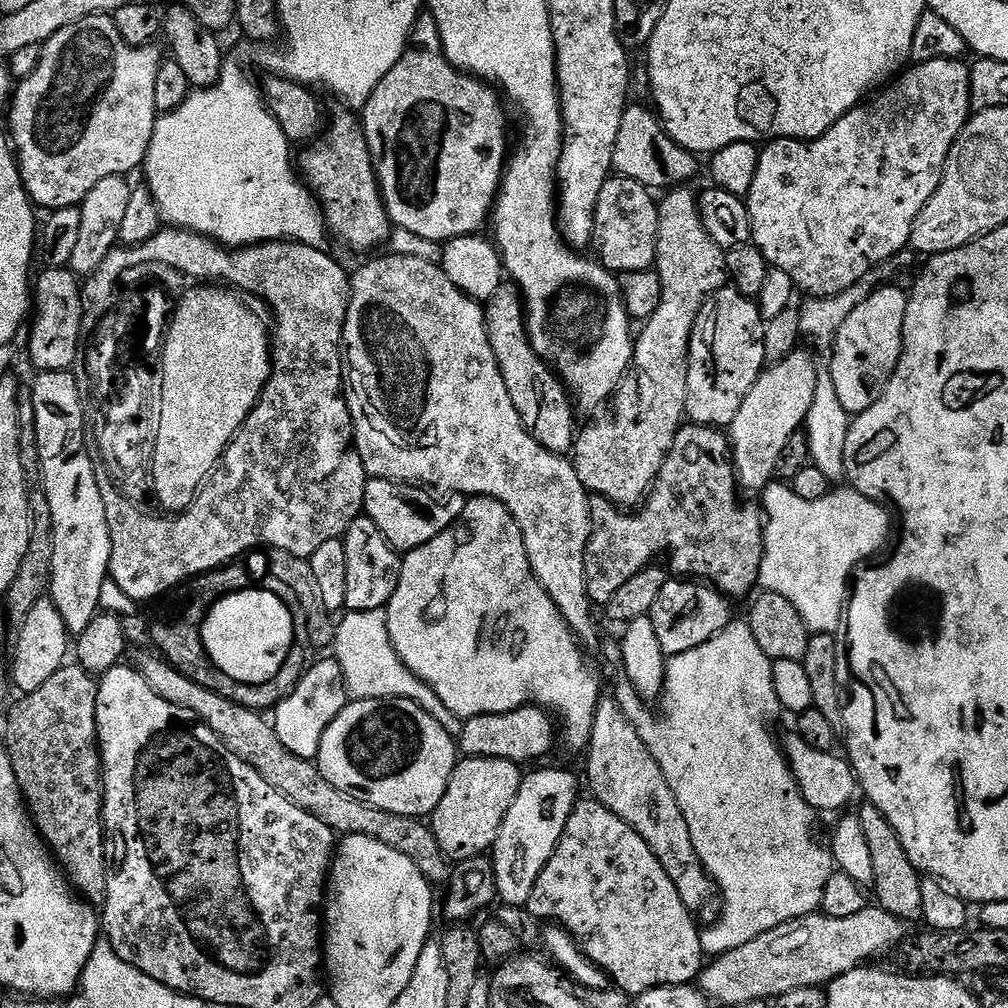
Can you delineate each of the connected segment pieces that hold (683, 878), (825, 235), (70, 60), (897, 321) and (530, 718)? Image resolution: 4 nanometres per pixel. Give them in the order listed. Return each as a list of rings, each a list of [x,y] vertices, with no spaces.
[[[601,699],[596,708],[587,756],[591,795],[599,804],[606,806],[606,810],[618,814],[618,818],[630,825],[646,842],[646,846],[654,850],[654,858],[658,858],[666,874],[670,874],[670,882],[674,882],[678,898],[686,902],[693,914],[700,914],[712,903],[715,905],[718,900],[716,883],[694,850],[690,826],[686,826],[686,818],[682,818],[674,790],[670,790],[670,782],[666,782],[662,766],[658,766],[654,754],[650,754],[646,742],[638,738],[638,730],[628,721],[615,699]]]
[[[959,59],[912,64],[905,67],[885,87],[889,88],[881,96],[873,95],[867,102],[861,102],[855,108],[851,108],[842,118],[838,118],[838,122],[834,122],[834,126],[830,126],[830,130],[826,130],[826,134],[822,134],[817,140],[805,142],[777,138],[765,143],[760,148],[758,174],[754,174],[754,186],[750,186],[746,197],[748,213],[752,219],[751,243],[755,244],[756,249],[764,255],[768,265],[784,271],[785,274],[790,274],[790,278],[801,293],[808,292],[804,294],[812,298],[842,294],[842,290],[854,286],[863,276],[870,274],[872,268],[879,268],[880,265],[891,262],[898,253],[909,247],[914,222],[918,218],[918,214],[922,214],[922,206],[926,206],[926,202],[930,202],[934,190],[938,190],[938,182],[942,182],[946,158],[973,111],[970,98],[970,68],[967,63],[965,65],[964,63],[963,59]]]
[[[101,14],[98,16],[87,16],[70,26],[62,26],[58,34],[54,34],[45,40],[40,50],[40,61],[34,74],[30,74],[26,79],[19,81],[15,85],[8,112],[7,131],[10,133],[10,143],[14,149],[17,164],[20,165],[20,177],[24,183],[24,189],[28,192],[28,198],[37,209],[53,210],[62,207],[74,207],[84,203],[86,194],[102,182],[102,178],[111,176],[127,177],[128,172],[132,172],[141,167],[148,159],[148,147],[154,134],[154,126],[158,119],[158,113],[154,104],[154,86],[158,79],[159,68],[162,63],[162,55],[156,46],[145,46],[133,48],[118,32],[118,26],[111,15]]]
[[[881,286],[869,294],[866,302],[857,306],[842,322],[830,349],[832,369],[830,375],[834,390],[838,390],[838,402],[850,414],[870,410],[886,390],[890,378],[900,361],[904,345],[904,319],[908,309],[909,293],[900,288]]]
[[[529,706],[510,710],[506,714],[482,714],[463,721],[460,736],[458,732],[458,748],[465,757],[481,756],[482,758],[502,758],[512,760],[515,764],[527,765],[527,760],[540,760],[552,748],[552,720],[545,709],[539,706]]]

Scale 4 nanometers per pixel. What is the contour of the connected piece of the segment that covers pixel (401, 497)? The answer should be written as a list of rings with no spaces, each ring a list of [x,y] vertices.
[[[369,479],[364,491],[363,515],[369,516],[382,530],[392,547],[401,554],[413,552],[418,546],[426,546],[430,538],[438,538],[462,514],[465,497],[458,492],[448,492],[445,500],[435,500],[424,486],[405,484],[399,480]]]

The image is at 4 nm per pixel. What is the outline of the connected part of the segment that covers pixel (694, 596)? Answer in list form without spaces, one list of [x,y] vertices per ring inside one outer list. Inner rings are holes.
[[[669,578],[658,593],[651,614],[654,634],[665,657],[686,654],[686,650],[694,650],[694,646],[702,646],[702,642],[710,642],[714,634],[726,630],[726,626],[734,620],[728,604],[731,603],[707,582],[697,582],[692,578]]]

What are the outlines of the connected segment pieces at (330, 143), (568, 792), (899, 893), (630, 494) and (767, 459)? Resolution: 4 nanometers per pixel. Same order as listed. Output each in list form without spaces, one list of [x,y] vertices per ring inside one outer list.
[[[343,110],[336,117],[331,117],[326,131],[315,142],[309,143],[304,153],[298,156],[298,172],[303,183],[312,189],[316,203],[324,212],[324,223],[333,237],[337,236],[348,248],[357,248],[364,252],[367,248],[376,248],[389,239],[394,225],[388,219],[388,211],[384,205],[384,196],[380,193],[380,183],[376,177],[376,168],[372,164],[372,155],[368,143],[364,140],[364,130],[359,119],[356,120],[351,111]]]
[[[540,768],[521,779],[518,794],[510,810],[506,810],[498,838],[490,849],[496,895],[501,905],[518,908],[527,905],[534,882],[538,882],[538,874],[550,862],[576,803],[576,780],[560,768]]]
[[[861,803],[858,815],[862,822],[862,831],[866,833],[866,839],[870,846],[870,858],[874,858],[874,900],[882,910],[894,914],[894,918],[911,922],[919,921],[922,917],[922,879],[921,873],[906,858],[906,850],[902,850],[902,842],[898,834],[894,834],[894,826],[886,822],[882,810],[878,810],[873,804]]]
[[[676,186],[667,193],[665,200],[659,201],[658,207],[660,217],[658,218],[658,242],[656,243],[656,263],[654,271],[658,274],[660,285],[662,286],[662,294],[660,295],[660,305],[655,314],[648,320],[643,321],[641,330],[634,340],[632,349],[632,363],[636,376],[636,400],[632,396],[627,396],[624,390],[617,391],[614,397],[614,403],[611,405],[612,416],[608,416],[605,420],[596,420],[593,424],[588,424],[579,429],[576,442],[572,446],[570,459],[574,470],[578,474],[578,482],[582,482],[582,486],[587,488],[592,496],[605,496],[611,504],[617,506],[636,506],[647,497],[652,490],[652,485],[656,483],[656,475],[662,470],[662,466],[666,462],[668,453],[671,452],[674,446],[674,438],[678,434],[678,430],[682,427],[686,420],[686,394],[688,393],[688,343],[692,337],[692,327],[696,324],[696,315],[704,308],[704,304],[708,301],[708,297],[712,293],[717,292],[726,284],[726,262],[724,261],[725,249],[719,248],[714,242],[714,238],[710,238],[710,234],[706,234],[706,226],[700,217],[700,205],[698,203],[697,193],[691,192],[691,187]]]
[[[797,350],[785,360],[769,363],[758,382],[754,382],[750,394],[746,394],[742,410],[738,410],[730,425],[730,451],[732,463],[736,465],[736,483],[745,493],[763,493],[773,483],[778,454],[782,454],[786,442],[805,427],[820,375],[811,354]]]

